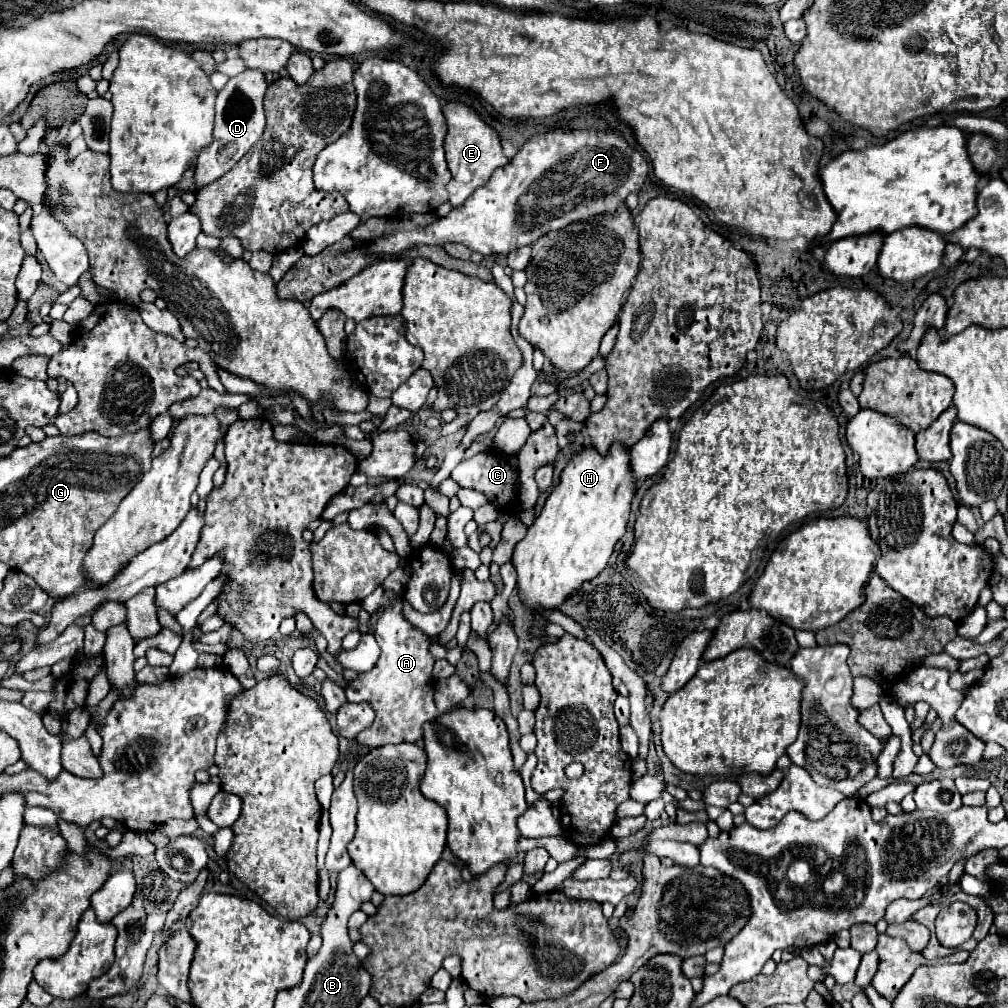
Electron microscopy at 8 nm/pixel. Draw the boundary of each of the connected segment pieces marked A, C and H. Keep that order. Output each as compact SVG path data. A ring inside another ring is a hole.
M402 601L382 611L374 629L374 637L382 649L378 663L374 665L374 669L360 673L346 687L348 701L366 701L376 711L374 723L358 733L356 741L370 749L388 743L416 743L418 739L422 739L422 725L436 717L432 681L432 665L436 659L428 651L432 639L404 617Z
M488 449L482 451L470 459L462 459L454 469L452 469L452 479L460 485L460 487L468 487L468 489L476 489L480 493L486 495L488 503L496 505L500 511L510 513L516 505L518 505L518 463L516 463L516 453L512 455L502 455L496 449ZM514 503L514 505L512 505Z
M584 447L566 465L542 513L528 527L526 537L514 547L512 565L518 573L518 597L528 611L558 609L586 581L592 581L604 571L616 541L626 533L634 497L632 485L628 451L610 451L602 459L594 447Z

